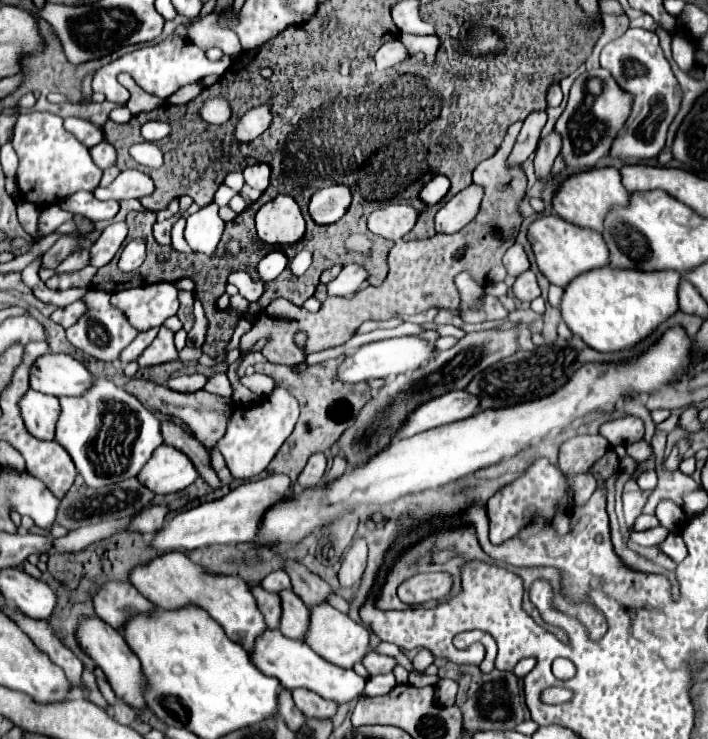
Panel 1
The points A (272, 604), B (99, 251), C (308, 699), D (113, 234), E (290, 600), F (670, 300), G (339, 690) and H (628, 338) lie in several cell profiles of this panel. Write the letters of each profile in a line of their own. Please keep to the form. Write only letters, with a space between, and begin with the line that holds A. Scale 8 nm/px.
A
B D
C
E
F H
G

